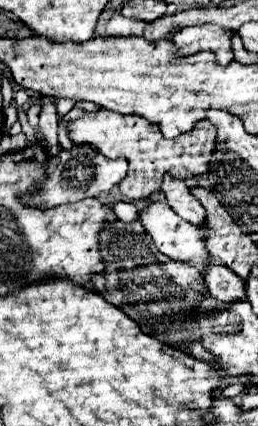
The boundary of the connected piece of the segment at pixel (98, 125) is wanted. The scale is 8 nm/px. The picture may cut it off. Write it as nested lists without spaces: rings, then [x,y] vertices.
[[[100,109],[98,113],[82,115],[76,121],[70,121],[68,131],[74,145],[88,143],[110,159],[116,157],[128,159],[130,169],[119,183],[121,193],[128,199],[144,199],[150,193],[158,191],[164,173],[170,173],[172,177],[180,179],[206,173],[210,163],[210,151],[214,151],[216,145],[216,129],[208,119],[198,121],[192,131],[176,139],[166,139],[160,127],[156,127],[156,123],[148,123],[146,119],[140,119],[140,115],[120,115],[108,109]]]

